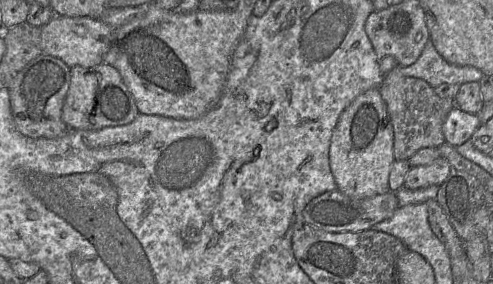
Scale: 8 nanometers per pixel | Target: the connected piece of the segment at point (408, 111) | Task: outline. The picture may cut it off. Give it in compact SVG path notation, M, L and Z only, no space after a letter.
M399 64L393 68L378 87L382 99L384 100L390 121L393 126L394 131L394 146L393 155L395 160L408 160L417 151L423 148L435 147L438 148L445 142L445 137L443 134L443 124L448 113L455 106L454 99L451 98L441 98L439 97L434 88L429 85L426 81L414 78L405 77L400 73Z

